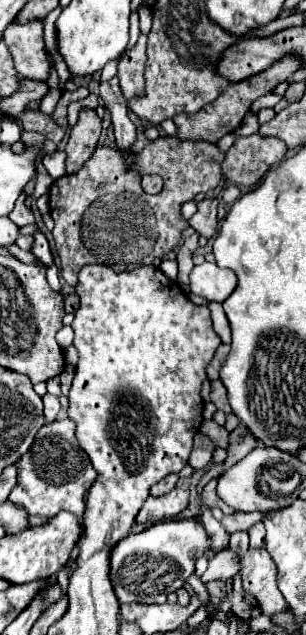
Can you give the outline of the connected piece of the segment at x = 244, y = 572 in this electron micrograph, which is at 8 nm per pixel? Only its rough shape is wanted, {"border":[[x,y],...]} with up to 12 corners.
{"border":[[248,548],[240,558],[246,592],[266,616],[289,611],[266,550]]}

